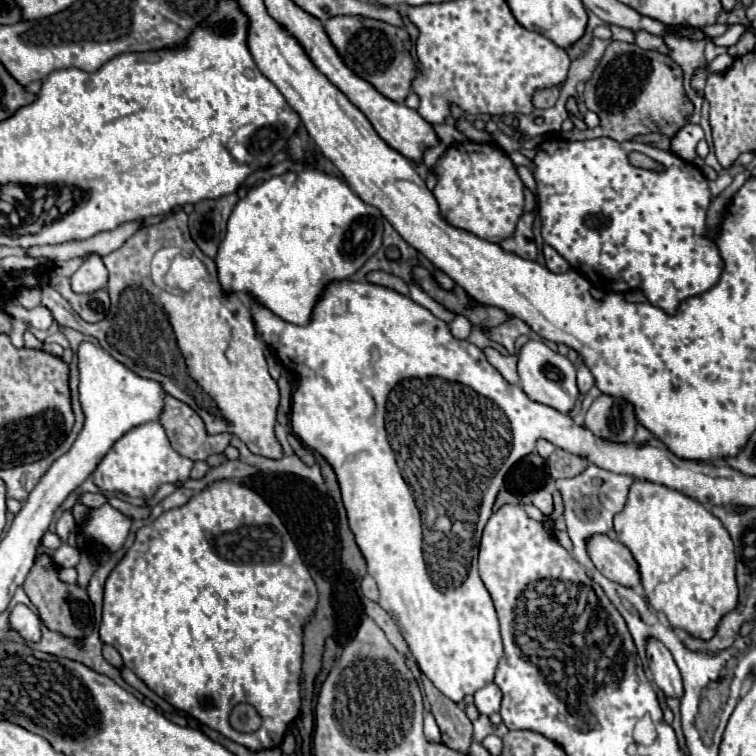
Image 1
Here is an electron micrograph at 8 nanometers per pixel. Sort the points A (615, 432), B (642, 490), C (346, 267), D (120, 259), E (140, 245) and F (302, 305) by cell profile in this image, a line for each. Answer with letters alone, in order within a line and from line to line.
A
B
C F
D E

